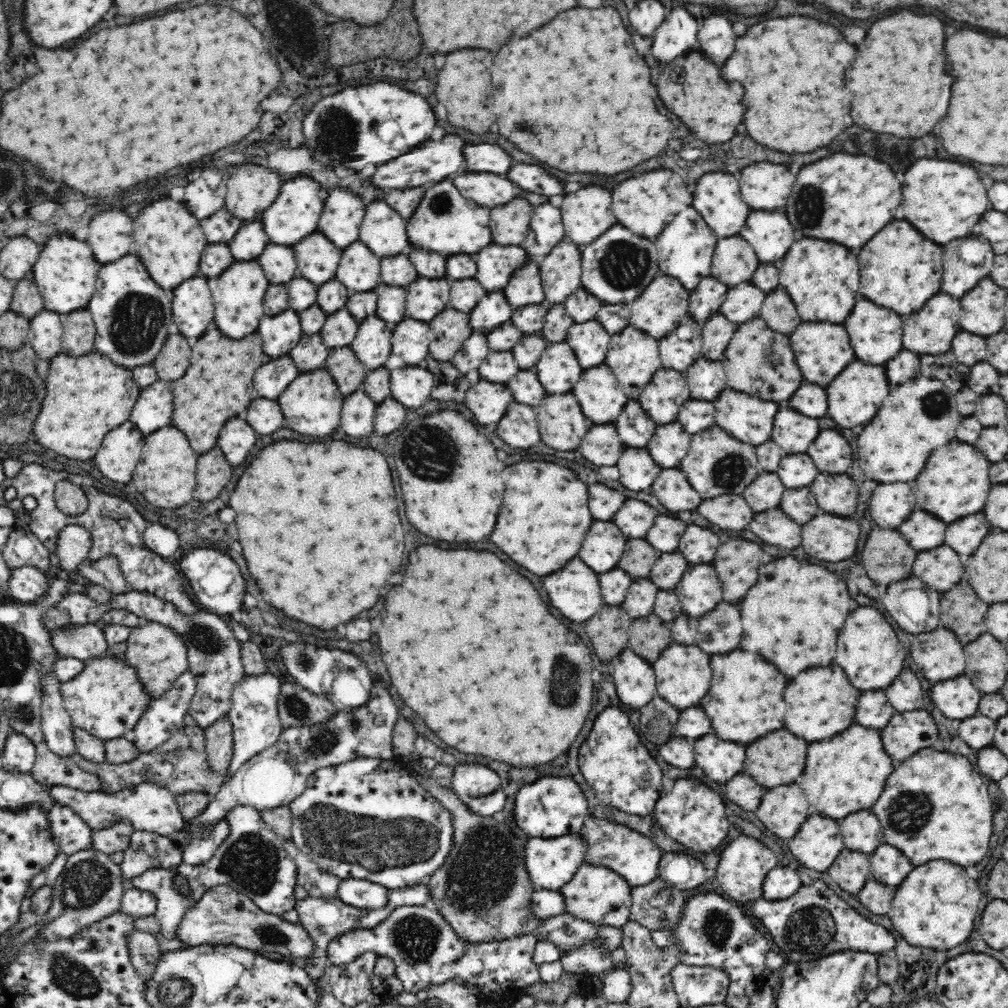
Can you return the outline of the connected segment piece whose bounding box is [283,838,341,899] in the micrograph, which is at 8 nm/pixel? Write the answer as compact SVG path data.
M291 838L284 839L284 848L297 866L297 884L303 886L311 898L329 898L334 896L341 878L323 871L308 858L304 858Z

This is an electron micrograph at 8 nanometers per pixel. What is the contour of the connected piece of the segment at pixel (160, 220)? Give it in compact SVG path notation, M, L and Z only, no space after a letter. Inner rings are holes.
M170 198L156 200L154 204L146 206L138 218L134 218L134 252L144 262L158 286L166 290L173 290L180 282L198 272L198 262L206 244L208 242L202 234L200 222L192 216L184 201L174 202Z

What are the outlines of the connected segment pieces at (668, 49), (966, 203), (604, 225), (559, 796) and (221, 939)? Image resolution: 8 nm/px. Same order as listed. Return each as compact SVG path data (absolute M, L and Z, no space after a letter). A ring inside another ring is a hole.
M674 8L656 28L652 54L658 60L672 60L688 50L698 50L698 22L684 8Z
M922 158L916 160L904 176L904 198L896 210L896 218L908 220L912 226L916 226L916 230L920 230L936 244L946 244L954 238L970 236L982 214L992 210L992 204L986 198L986 188L974 168L946 160Z
M588 186L564 196L560 208L565 237L579 246L590 244L616 224L610 204L610 192L600 186Z
M546 776L540 778L516 794L516 808L514 818L521 830L528 834L528 838L558 838L560 835L574 834L582 828L586 816L588 816L588 804L586 796L582 794L580 786L562 776Z
M218 885L204 892L204 896L196 906L192 907L180 923L175 938L186 942L190 947L200 945L234 945L243 951L255 952L263 948L268 952L276 952L284 958L297 960L302 968L318 958L318 948L299 922L289 922L283 917L264 913L256 907L250 898L232 889L231 886Z

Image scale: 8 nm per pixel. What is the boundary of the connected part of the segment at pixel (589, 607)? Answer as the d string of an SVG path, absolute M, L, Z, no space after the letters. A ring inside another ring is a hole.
M578 556L542 580L554 608L574 622L593 618L604 605L598 573L590 570Z

